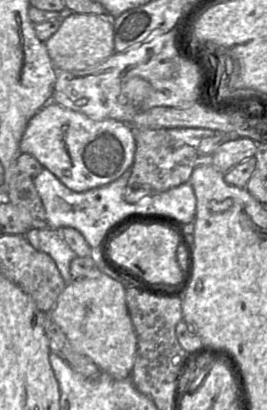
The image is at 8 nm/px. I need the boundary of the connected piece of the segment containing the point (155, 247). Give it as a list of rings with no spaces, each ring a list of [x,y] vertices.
[[[135,224],[113,240],[110,255],[115,261],[129,267],[148,281],[159,285],[175,285],[182,274],[178,250],[178,234],[170,225]]]

